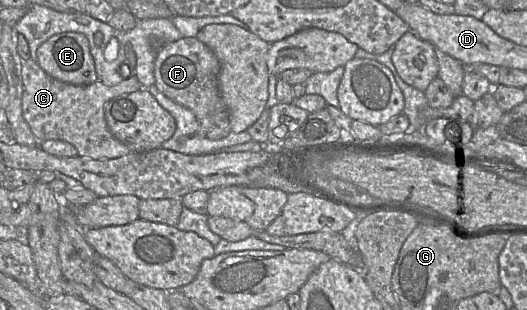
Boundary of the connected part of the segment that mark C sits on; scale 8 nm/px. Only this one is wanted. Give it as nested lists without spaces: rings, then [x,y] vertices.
[[[32,59],[22,62],[22,113],[39,143],[46,140],[62,140],[73,145],[78,156],[91,159],[116,159],[131,150],[114,137],[105,119],[105,106],[123,94],[143,89],[135,76],[120,83],[107,86],[99,79],[89,85],[74,85],[49,76]]]

